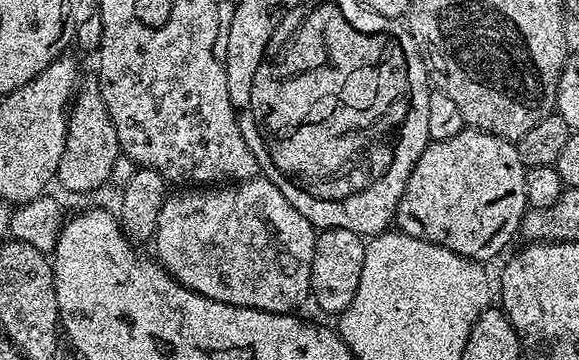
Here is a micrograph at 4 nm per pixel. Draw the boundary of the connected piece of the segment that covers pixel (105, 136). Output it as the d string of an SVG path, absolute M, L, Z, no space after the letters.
M83 79L75 91L74 99L66 118L66 145L59 163L57 183L62 183L70 192L94 192L109 181L120 149L108 106L98 89L97 79Z

